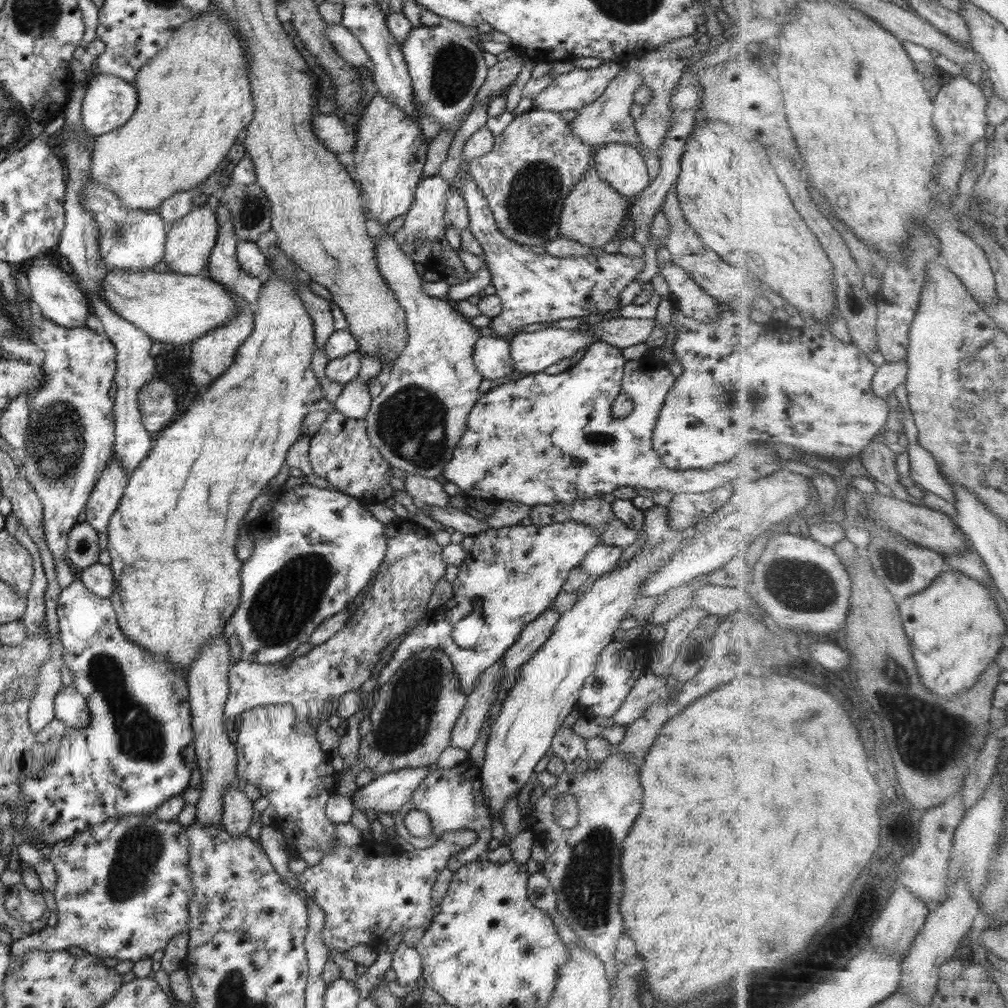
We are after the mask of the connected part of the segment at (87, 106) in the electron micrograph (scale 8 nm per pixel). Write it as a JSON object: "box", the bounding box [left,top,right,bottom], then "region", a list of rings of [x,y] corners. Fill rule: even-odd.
{"box":[82,74,138,137],"region":[[[96,74],[86,81],[86,91],[82,99],[82,124],[90,135],[97,137],[108,134],[124,126],[135,113],[138,106],[136,88],[116,76]]]}

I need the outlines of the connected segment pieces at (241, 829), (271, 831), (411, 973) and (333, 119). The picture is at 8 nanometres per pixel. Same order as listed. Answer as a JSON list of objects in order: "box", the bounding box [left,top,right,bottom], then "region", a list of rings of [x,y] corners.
[{"box":[221,781,254,837],"region":[[[238,781],[230,783],[226,788],[226,795],[222,799],[222,822],[221,826],[232,837],[247,835],[250,822],[254,818],[254,806],[245,792],[239,790]]]},{"box":[259,825,300,891],"region":[[[264,825],[260,830],[259,844],[266,853],[268,860],[273,864],[276,872],[295,891],[300,880],[298,874],[294,874],[288,867],[288,861],[292,856],[288,853],[289,849],[286,847],[284,834],[280,833],[272,825]]]},{"box":[391,942,423,986],"region":[[[402,942],[393,953],[391,968],[392,978],[402,986],[415,986],[423,973],[419,952]]]},{"box":[312,112,356,154],"region":[[[318,112],[313,118],[312,128],[330,152],[339,154],[355,148],[356,130],[351,124],[346,124],[338,114]]]}]

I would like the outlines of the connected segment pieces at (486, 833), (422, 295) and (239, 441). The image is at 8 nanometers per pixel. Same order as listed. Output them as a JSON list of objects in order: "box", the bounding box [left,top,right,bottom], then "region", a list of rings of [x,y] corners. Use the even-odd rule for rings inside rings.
[{"box":[391,757,493,872],"region":[[[468,757],[462,763],[454,766],[454,768],[438,768],[428,774],[428,777],[422,781],[422,785],[416,788],[412,793],[410,801],[402,806],[398,811],[391,814],[394,819],[395,830],[400,839],[408,842],[416,849],[427,849],[435,845],[441,839],[441,836],[448,832],[457,832],[462,830],[472,830],[476,833],[476,842],[470,847],[455,852],[447,862],[447,867],[456,872],[461,866],[465,866],[470,862],[474,862],[480,858],[486,857],[488,854],[488,845],[493,839],[491,837],[491,814],[488,808],[482,802],[482,787],[480,787],[481,769]],[[418,810],[426,813],[432,823],[432,833],[426,838],[417,838],[408,833],[405,828],[403,816]]]},{"box":[364,233,484,478],"region":[[[379,233],[373,239],[376,264],[390,291],[398,297],[398,305],[404,309],[408,338],[406,348],[383,377],[382,392],[372,399],[368,416],[364,419],[368,438],[380,454],[394,467],[428,478],[436,478],[450,462],[454,447],[462,432],[466,432],[467,416],[479,399],[478,387],[484,379],[474,366],[472,353],[480,338],[479,328],[454,310],[452,301],[428,296],[422,288],[422,277],[407,257],[392,233]]]},{"box":[105,244,334,677],"region":[[[276,244],[267,248],[267,257],[272,275],[269,280],[265,281],[264,288],[258,296],[257,305],[254,307],[252,334],[246,338],[242,348],[238,348],[238,354],[234,356],[232,366],[222,376],[218,376],[214,384],[204,388],[204,392],[200,392],[194,398],[186,414],[155,435],[150,452],[147,452],[146,458],[130,473],[123,497],[115,513],[110,517],[105,532],[108,536],[106,550],[112,559],[109,566],[115,582],[113,595],[109,599],[117,612],[117,621],[121,631],[134,644],[151,652],[158,659],[165,660],[172,668],[179,668],[184,672],[184,677],[186,677],[186,672],[189,672],[191,662],[197,659],[202,647],[229,629],[228,622],[238,608],[241,599],[240,570],[243,562],[236,555],[236,540],[238,540],[240,526],[245,525],[244,515],[250,510],[254,499],[260,493],[265,492],[266,486],[274,484],[274,478],[278,476],[280,467],[286,462],[286,454],[290,446],[302,436],[302,423],[306,415],[317,410],[329,412],[334,410],[333,405],[326,401],[322,385],[311,368],[312,353],[315,349],[314,322],[306,312],[306,308],[302,306],[302,300],[296,294],[291,281],[291,278],[298,276],[308,285],[310,278],[304,276],[298,264],[289,259]]]}]

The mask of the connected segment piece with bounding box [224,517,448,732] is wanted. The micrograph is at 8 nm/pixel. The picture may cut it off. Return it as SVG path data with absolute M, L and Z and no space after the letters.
M395 517L393 521L385 524L385 535L387 551L378 573L374 575L376 579L370 591L366 593L362 605L356 609L354 615L348 613L349 619L334 636L316 645L309 653L298 656L289 665L283 665L282 662L260 664L242 658L232 663L228 675L229 697L224 709L225 717L228 716L232 721L229 719L226 722L226 732L230 732L235 725L238 725L238 718L245 710L266 705L292 705L298 717L309 722L315 718L324 718L328 700L360 689L372 676L384 648L404 634L410 626L414 626L416 621L421 622L425 616L424 611L429 610L427 604L434 584L444 576L448 568L447 562L443 559L443 546L436 542L432 532L409 518Z

